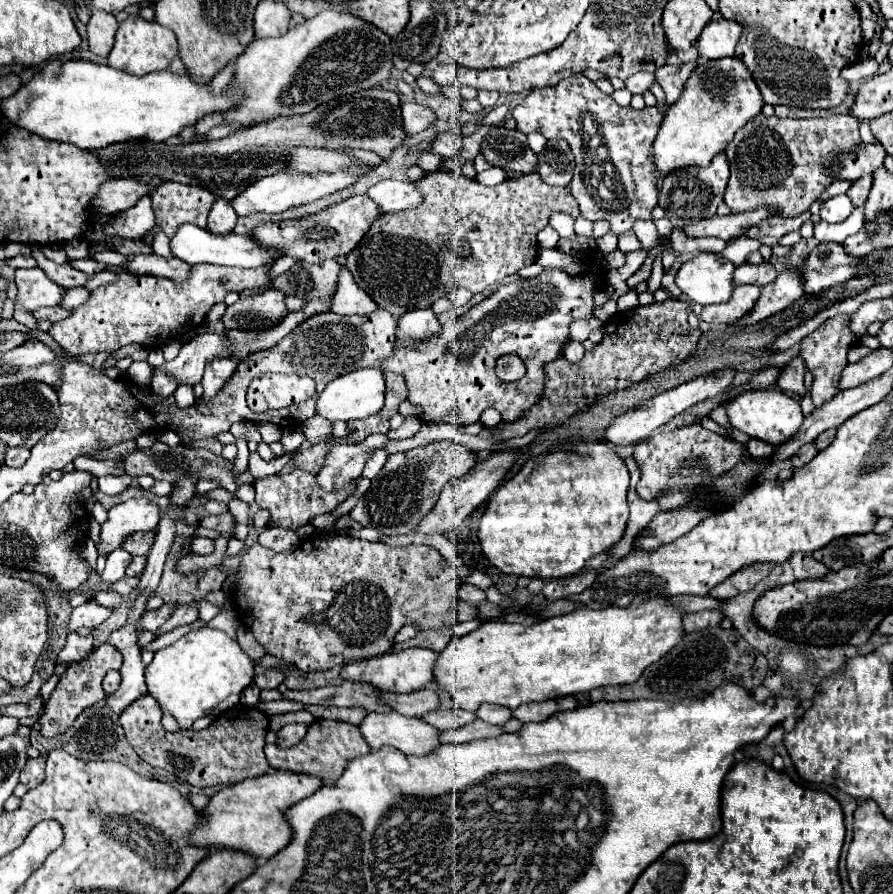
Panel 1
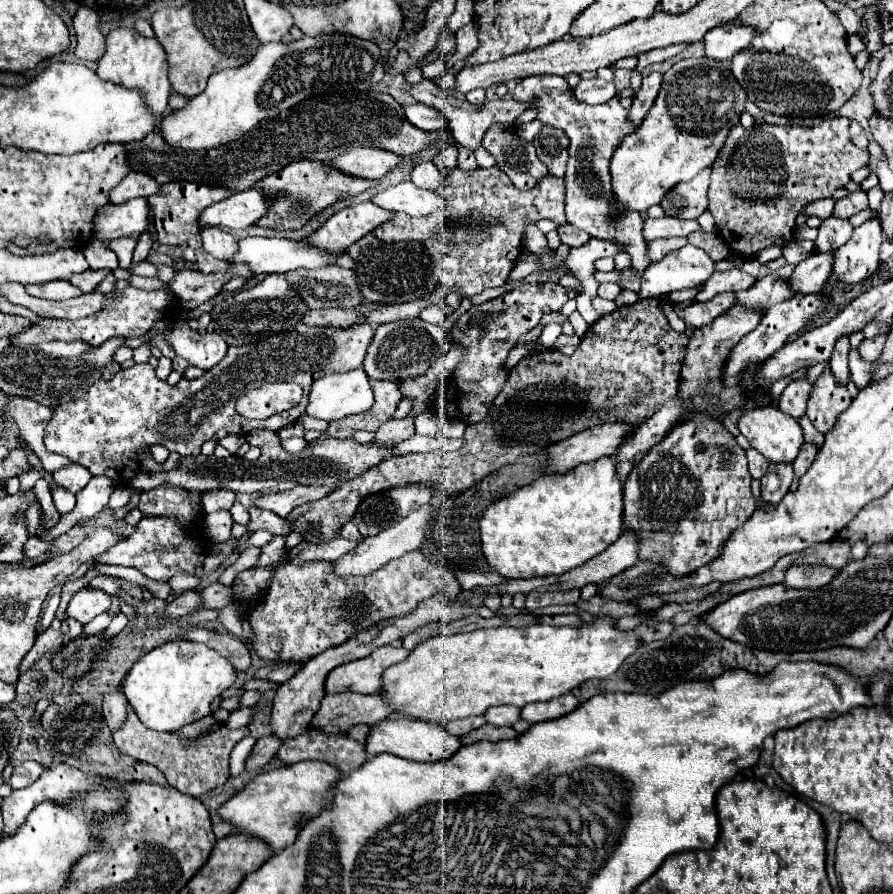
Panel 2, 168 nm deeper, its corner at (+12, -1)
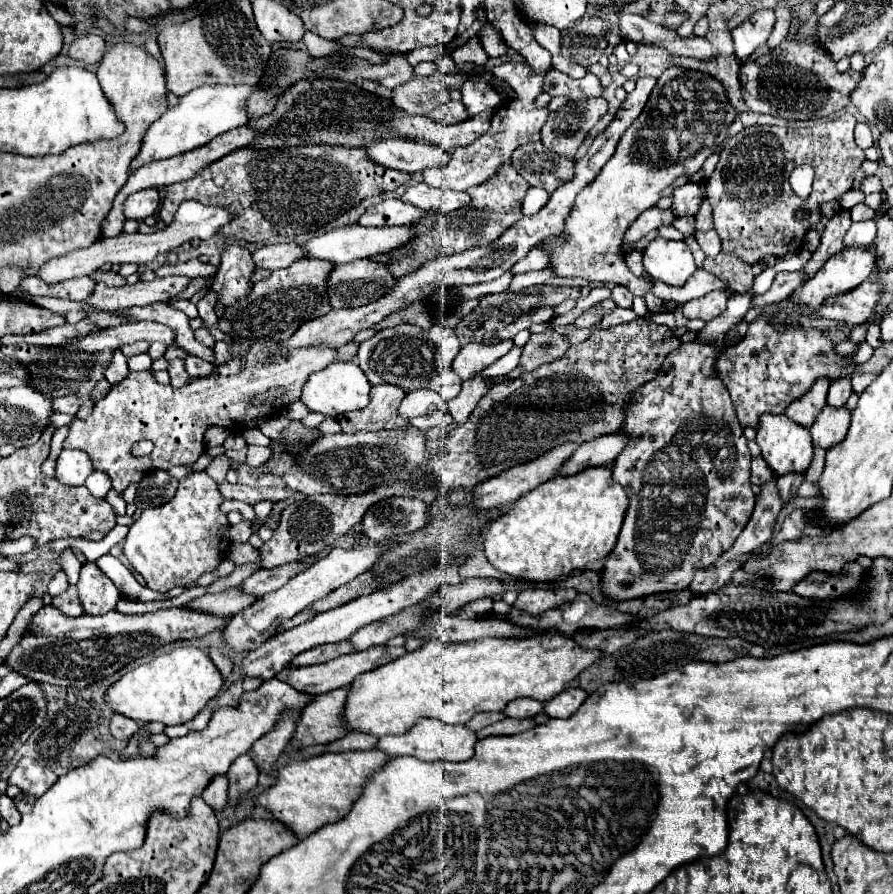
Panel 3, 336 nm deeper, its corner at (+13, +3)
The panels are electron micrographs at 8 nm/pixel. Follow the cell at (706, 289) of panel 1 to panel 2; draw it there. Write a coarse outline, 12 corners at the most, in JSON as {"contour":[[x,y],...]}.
{"contour":[[686,244],[646,268],[640,298],[700,288],[716,264]]}

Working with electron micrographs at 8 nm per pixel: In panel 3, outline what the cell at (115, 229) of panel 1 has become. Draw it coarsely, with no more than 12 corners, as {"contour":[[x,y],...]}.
{"contour":[[147,188],[131,194],[125,216],[143,220],[159,208],[159,190]]}

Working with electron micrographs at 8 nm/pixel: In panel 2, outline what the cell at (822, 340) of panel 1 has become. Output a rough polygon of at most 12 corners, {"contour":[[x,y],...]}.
{"contour":[[826,366],[808,398],[806,416],[828,432],[850,394]]}

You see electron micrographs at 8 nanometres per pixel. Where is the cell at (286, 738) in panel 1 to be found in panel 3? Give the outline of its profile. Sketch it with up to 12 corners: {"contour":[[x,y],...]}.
{"contour":[[247,754],[227,772],[229,806],[257,786],[257,766]]}

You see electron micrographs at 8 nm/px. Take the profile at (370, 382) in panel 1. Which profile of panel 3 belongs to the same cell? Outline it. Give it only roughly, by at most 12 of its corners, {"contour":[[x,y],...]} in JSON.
{"contour":[[355,360],[307,378],[301,402],[339,416],[369,404],[371,384]]}

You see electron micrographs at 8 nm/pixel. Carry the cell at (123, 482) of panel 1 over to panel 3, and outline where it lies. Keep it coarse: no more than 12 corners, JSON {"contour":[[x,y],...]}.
{"contour":[[91,472],[85,486],[95,498],[105,498],[111,480],[105,472]]}

